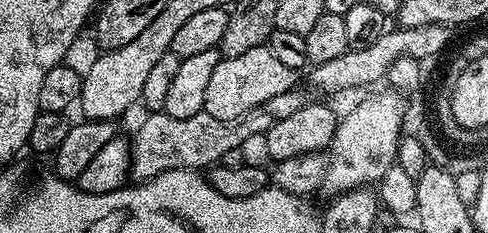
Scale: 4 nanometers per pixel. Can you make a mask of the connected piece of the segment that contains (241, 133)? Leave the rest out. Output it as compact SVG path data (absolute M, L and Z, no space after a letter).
M298 91L275 95L260 107L252 107L244 115L231 121L212 119L207 113L192 115L192 119L172 119L172 115L161 111L149 114L150 118L135 131L130 141L130 176L135 182L151 181L164 171L192 169L206 171L219 164L228 151L241 149L244 139L251 135L267 133L280 119L288 119L304 103Z

